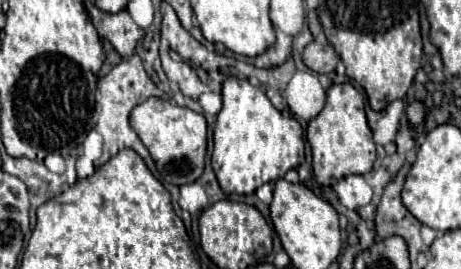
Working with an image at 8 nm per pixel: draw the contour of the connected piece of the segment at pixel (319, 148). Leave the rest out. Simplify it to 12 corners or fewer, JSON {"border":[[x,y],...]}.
{"border":[[351,84],[327,90],[307,126],[317,184],[375,164],[365,102]]}

